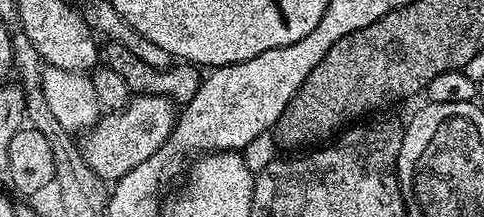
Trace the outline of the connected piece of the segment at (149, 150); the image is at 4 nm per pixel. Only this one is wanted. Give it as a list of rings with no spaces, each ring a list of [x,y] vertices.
[[[136,95],[122,110],[101,114],[100,118],[83,132],[84,141],[82,140],[79,144],[80,152],[86,165],[100,181],[118,180],[126,173],[130,173],[130,169],[138,169],[138,165],[142,165],[142,161],[146,161],[146,157],[154,157],[154,153],[158,153],[160,146],[171,137],[177,118],[178,111],[171,99],[161,95]]]

